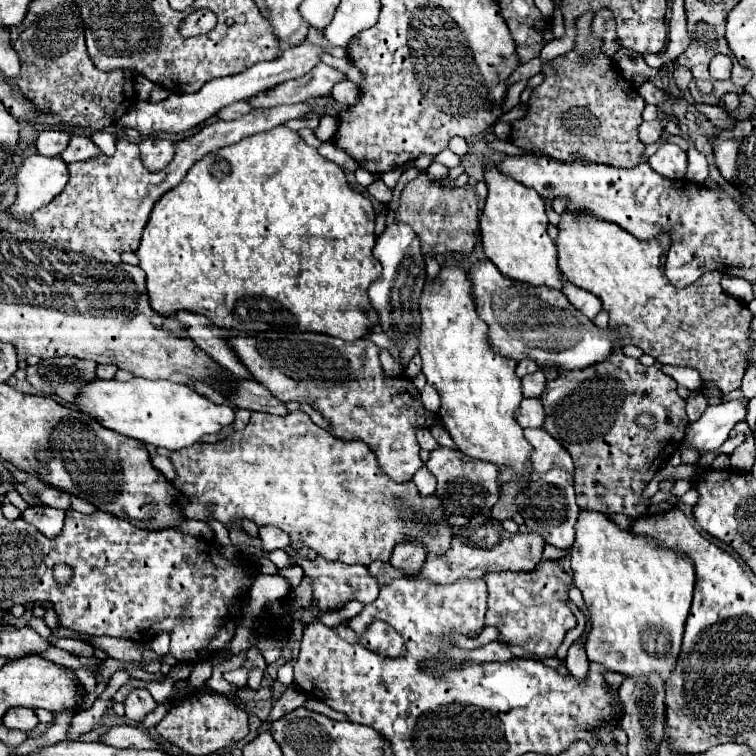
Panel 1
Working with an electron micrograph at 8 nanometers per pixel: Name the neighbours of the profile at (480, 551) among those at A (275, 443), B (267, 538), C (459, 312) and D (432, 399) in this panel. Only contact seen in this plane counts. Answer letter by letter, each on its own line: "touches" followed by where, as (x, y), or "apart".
A: touches (448, 549)
B: apart
C: touches (494, 517)
D: apart

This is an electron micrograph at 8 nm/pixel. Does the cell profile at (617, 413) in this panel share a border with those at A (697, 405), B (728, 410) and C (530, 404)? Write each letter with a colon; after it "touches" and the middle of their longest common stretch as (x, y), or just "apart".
A: touches (686, 412)
B: touches (685, 433)
C: touches (543, 411)

